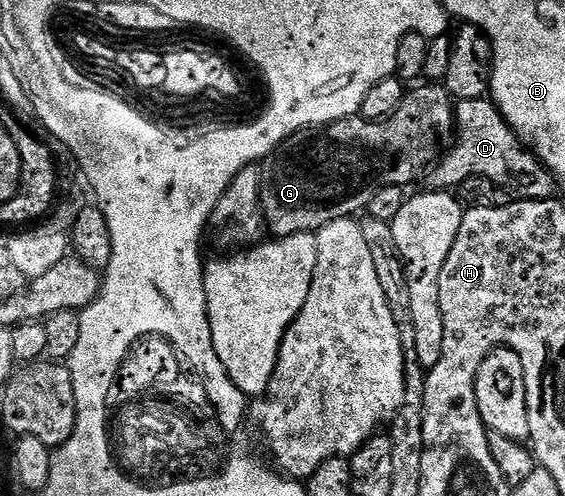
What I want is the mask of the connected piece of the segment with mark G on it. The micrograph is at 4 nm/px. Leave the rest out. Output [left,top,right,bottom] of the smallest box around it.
[260,85,455,239]

